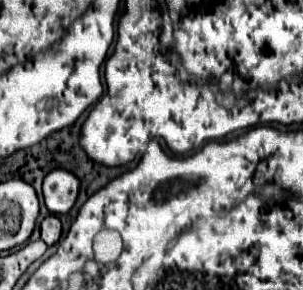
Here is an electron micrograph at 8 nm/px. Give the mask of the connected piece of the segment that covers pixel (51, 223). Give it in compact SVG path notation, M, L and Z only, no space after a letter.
M47 215L41 223L41 239L47 243L47 245L53 245L57 243L61 237L61 221L57 215Z

